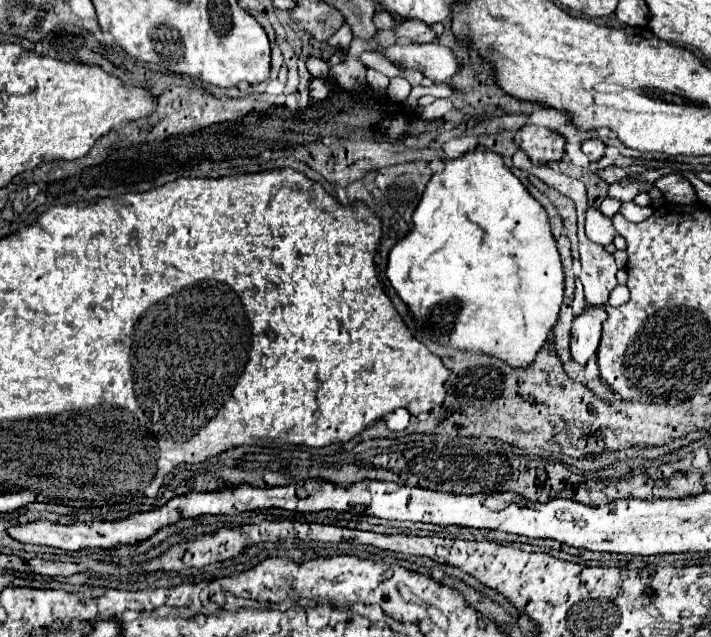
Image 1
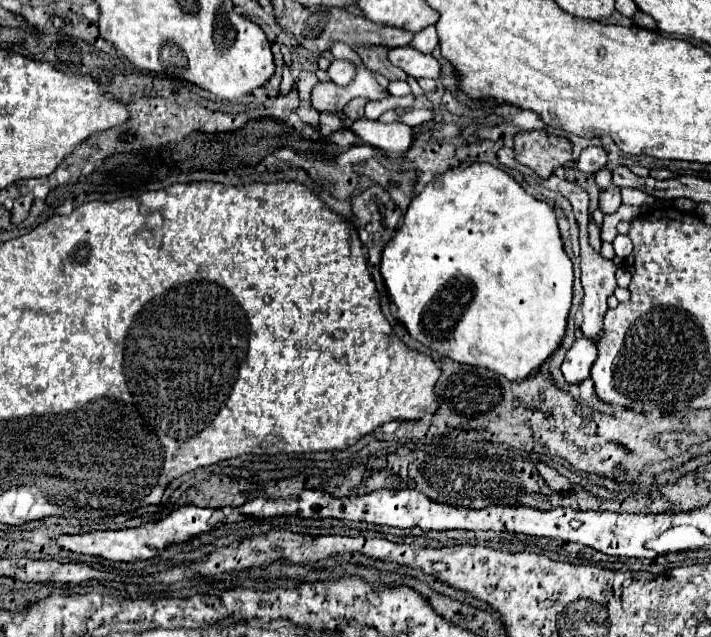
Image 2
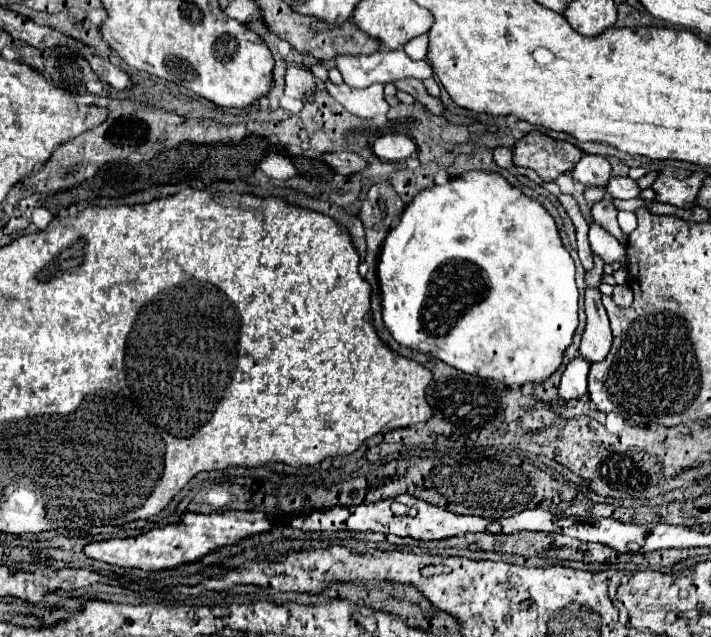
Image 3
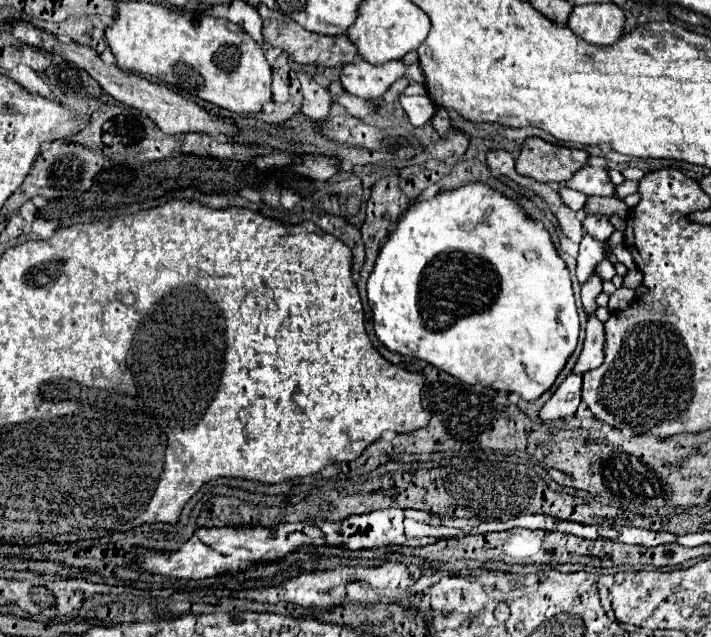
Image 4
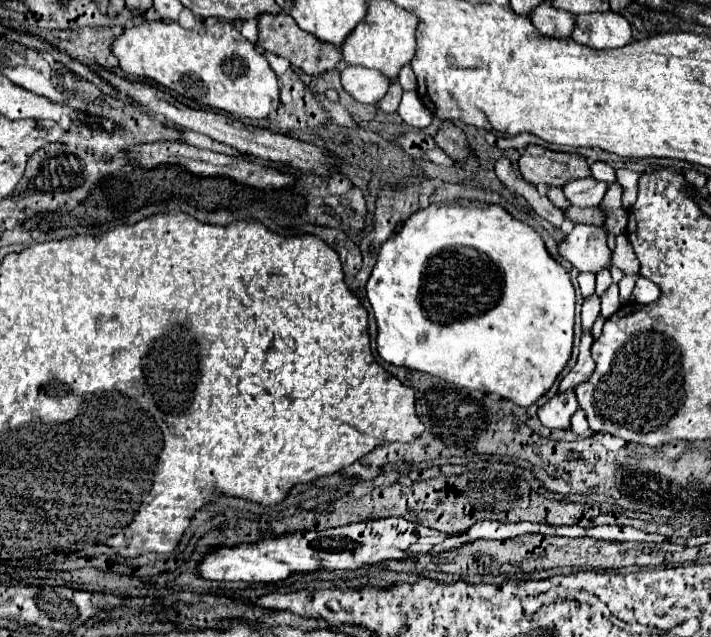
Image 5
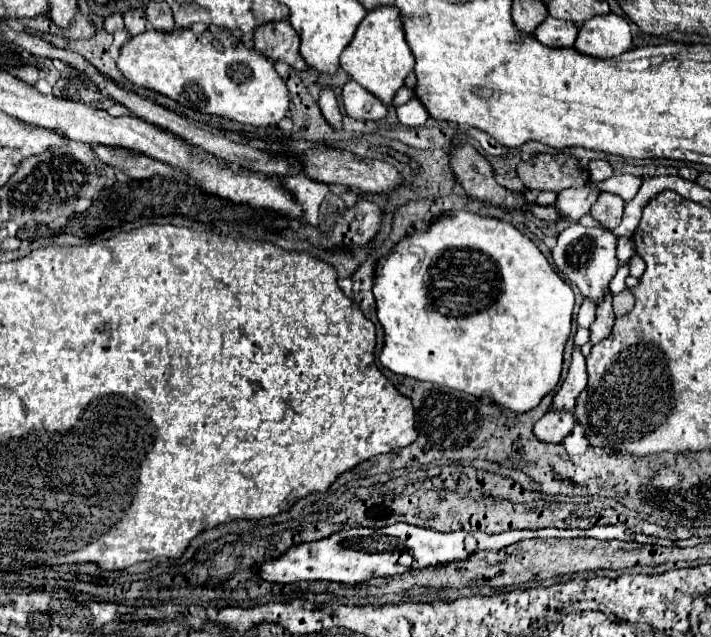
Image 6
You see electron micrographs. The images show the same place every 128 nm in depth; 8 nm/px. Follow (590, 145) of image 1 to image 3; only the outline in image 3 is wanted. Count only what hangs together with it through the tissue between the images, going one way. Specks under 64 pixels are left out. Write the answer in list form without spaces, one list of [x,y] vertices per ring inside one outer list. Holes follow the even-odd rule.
[[[584,154],[574,166],[572,176],[586,186],[606,186],[610,178],[610,162],[600,154]]]

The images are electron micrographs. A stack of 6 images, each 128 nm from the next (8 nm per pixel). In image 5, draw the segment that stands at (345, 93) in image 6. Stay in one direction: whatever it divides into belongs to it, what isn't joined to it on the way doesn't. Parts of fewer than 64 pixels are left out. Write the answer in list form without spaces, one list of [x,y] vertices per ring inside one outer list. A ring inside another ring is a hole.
[[[346,66],[342,70],[342,86],[362,104],[376,104],[390,86],[388,76],[362,66]]]

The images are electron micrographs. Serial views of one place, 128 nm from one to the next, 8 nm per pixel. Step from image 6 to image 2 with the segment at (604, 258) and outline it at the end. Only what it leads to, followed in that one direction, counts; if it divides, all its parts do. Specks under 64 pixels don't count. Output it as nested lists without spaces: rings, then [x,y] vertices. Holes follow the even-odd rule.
[[[610,186],[606,190],[602,190],[600,194],[600,210],[610,214],[614,210],[618,210],[618,206],[622,204],[622,194],[620,194],[620,188],[618,186]]]

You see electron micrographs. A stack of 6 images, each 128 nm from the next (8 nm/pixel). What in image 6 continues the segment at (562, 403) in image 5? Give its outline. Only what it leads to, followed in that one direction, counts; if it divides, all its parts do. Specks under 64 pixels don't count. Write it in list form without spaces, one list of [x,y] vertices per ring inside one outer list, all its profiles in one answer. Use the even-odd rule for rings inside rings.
[[[550,408],[534,426],[534,434],[538,440],[542,442],[552,442],[558,444],[562,442],[572,426],[576,424],[576,416],[572,412],[556,412],[554,408]]]

